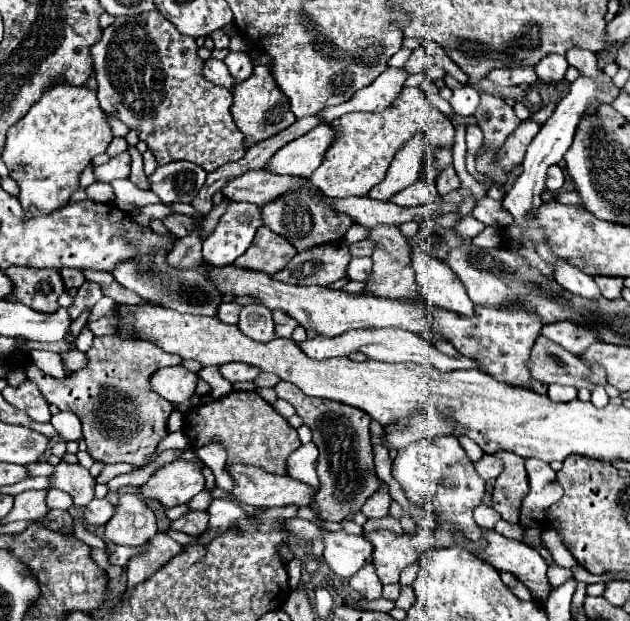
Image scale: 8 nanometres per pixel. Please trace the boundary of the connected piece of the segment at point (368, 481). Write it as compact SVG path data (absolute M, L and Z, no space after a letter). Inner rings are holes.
M280 382L278 386L274 386L274 390L278 398L290 402L296 408L298 416L312 430L312 442L320 450L316 466L320 478L320 492L316 494L320 516L328 522L339 523L350 514L360 512L364 502L380 488L380 480L374 472L372 462L368 414L336 400L310 398L290 382Z

